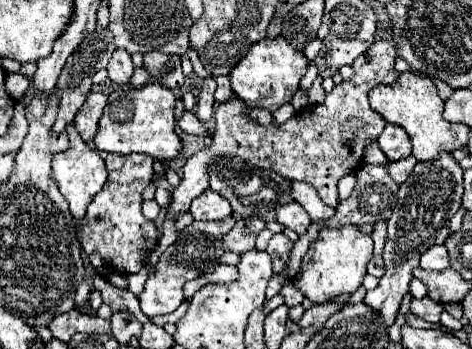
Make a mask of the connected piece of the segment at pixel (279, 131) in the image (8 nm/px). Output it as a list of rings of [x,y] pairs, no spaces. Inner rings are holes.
[[[391,39],[375,41],[363,55],[355,59],[353,69],[355,69],[353,79],[343,81],[331,93],[327,93],[323,105],[307,105],[283,125],[277,123],[259,125],[251,121],[249,117],[243,115],[243,111],[247,109],[245,101],[239,101],[237,97],[227,103],[221,103],[215,113],[217,127],[213,143],[211,147],[205,147],[187,159],[181,183],[171,193],[171,205],[167,207],[167,215],[171,215],[177,221],[179,215],[189,211],[191,201],[205,189],[209,189],[207,165],[209,159],[213,159],[213,155],[217,153],[231,153],[255,167],[271,169],[285,179],[309,183],[317,189],[323,203],[327,203],[329,207],[337,207],[339,179],[363,165],[365,147],[371,141],[375,141],[381,135],[383,127],[387,125],[385,119],[381,119],[381,115],[371,111],[367,93],[379,83],[389,85],[397,79],[399,73],[395,71],[395,43]]]

